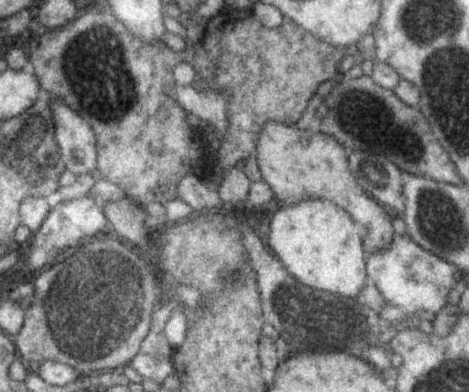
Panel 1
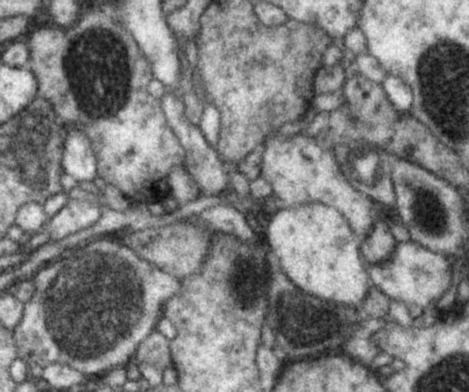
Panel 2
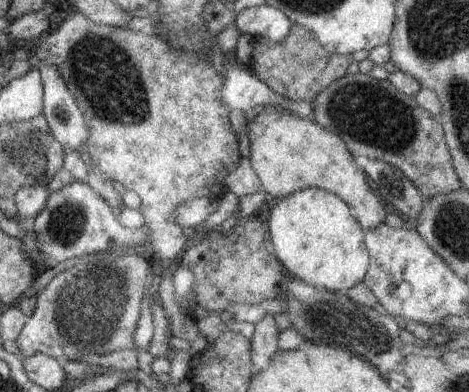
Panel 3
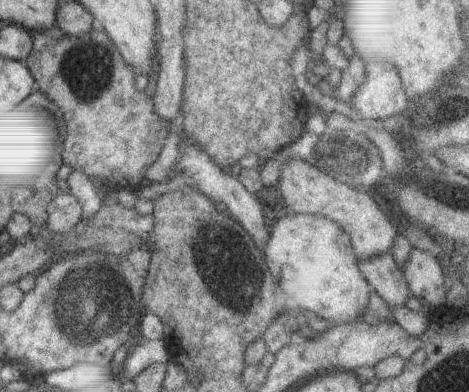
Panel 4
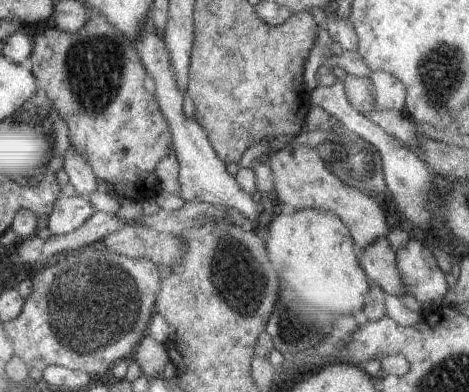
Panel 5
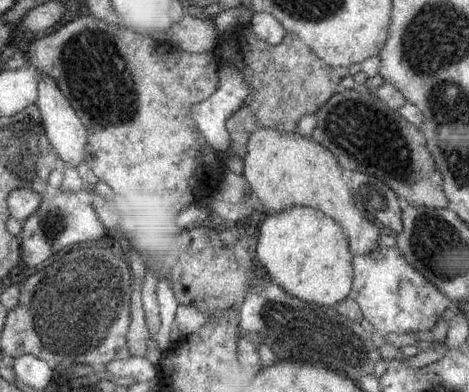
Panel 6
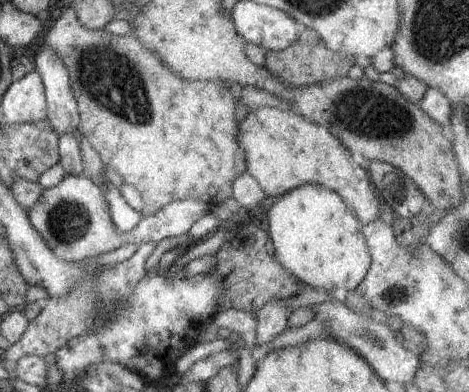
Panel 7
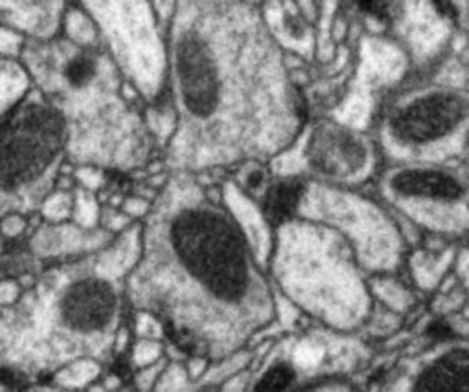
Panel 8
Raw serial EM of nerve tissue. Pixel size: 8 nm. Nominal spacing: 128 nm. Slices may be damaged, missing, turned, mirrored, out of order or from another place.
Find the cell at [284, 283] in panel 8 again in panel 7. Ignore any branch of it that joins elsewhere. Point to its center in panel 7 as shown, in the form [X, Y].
[311, 230]

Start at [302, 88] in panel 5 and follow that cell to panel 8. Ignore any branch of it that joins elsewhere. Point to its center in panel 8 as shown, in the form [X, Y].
[233, 98]

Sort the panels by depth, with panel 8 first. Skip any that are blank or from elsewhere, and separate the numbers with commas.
8, 4, 5, 2, 1, 6, 3, 7

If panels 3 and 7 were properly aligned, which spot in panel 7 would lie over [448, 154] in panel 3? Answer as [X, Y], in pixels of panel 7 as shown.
[448, 154]

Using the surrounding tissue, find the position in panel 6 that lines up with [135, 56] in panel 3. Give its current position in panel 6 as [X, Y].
[132, 59]

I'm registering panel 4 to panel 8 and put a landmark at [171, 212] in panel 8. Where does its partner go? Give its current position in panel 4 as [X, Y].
[171, 212]

